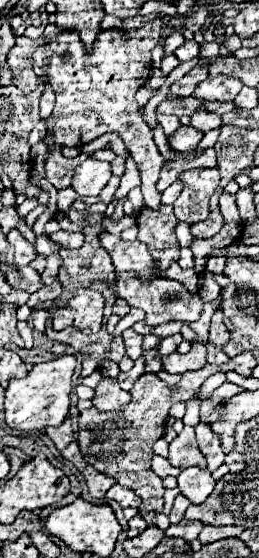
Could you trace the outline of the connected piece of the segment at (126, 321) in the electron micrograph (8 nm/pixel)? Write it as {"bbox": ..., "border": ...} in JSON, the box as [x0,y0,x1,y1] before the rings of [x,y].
{"bbox":[114,308,145,335],"border":[[[131,308],[130,312],[123,317],[117,324],[114,335],[121,335],[124,330],[132,327],[136,322],[143,321],[145,319],[145,312],[140,308]]]}

